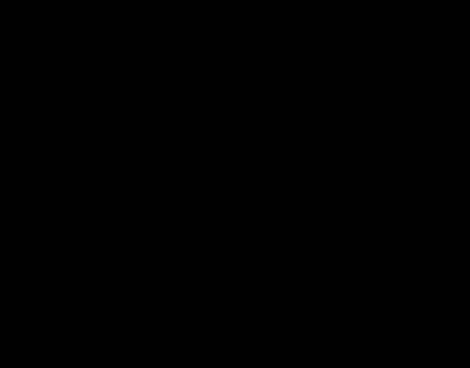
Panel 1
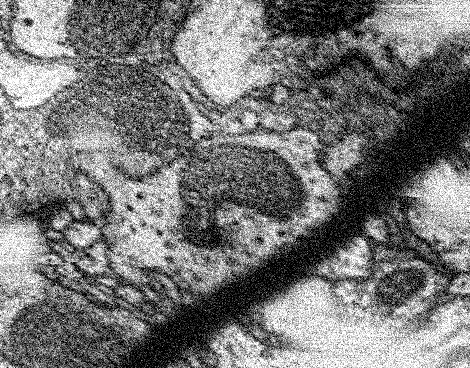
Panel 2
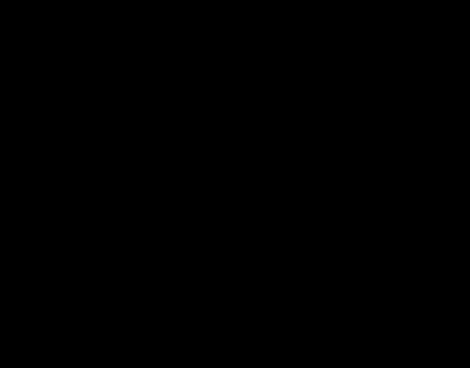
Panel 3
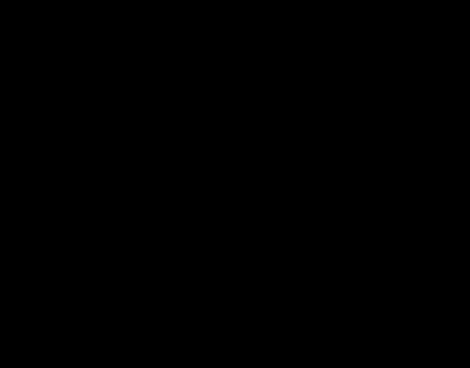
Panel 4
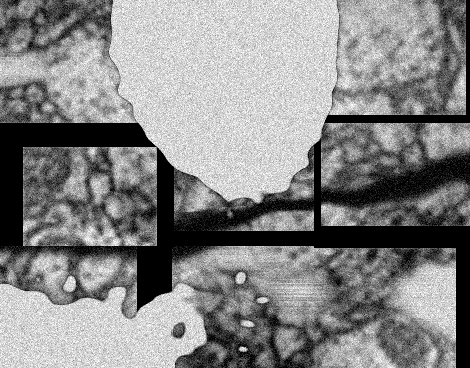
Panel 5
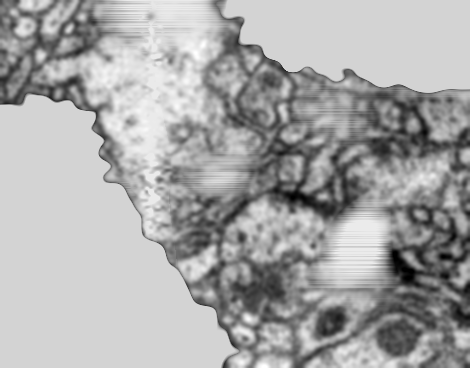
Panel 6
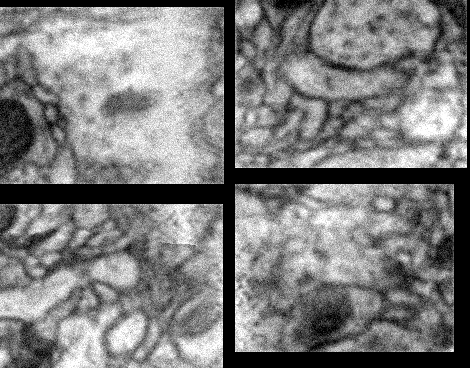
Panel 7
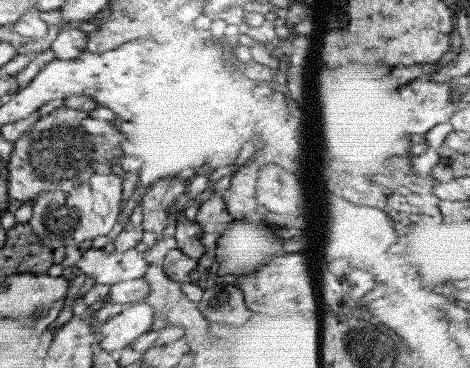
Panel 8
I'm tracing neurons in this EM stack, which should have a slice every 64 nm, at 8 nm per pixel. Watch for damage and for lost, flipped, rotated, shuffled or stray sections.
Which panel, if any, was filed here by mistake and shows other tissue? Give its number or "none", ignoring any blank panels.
2

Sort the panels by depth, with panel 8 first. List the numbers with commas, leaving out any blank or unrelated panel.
8, 5, 6, 7

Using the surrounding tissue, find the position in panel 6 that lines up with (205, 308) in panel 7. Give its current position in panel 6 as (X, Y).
(193, 237)

